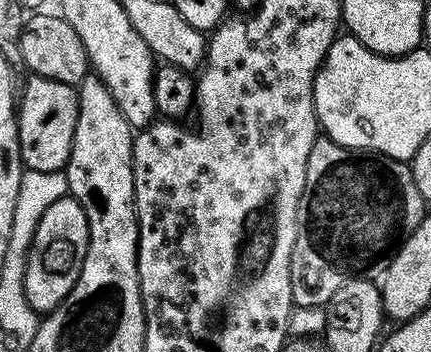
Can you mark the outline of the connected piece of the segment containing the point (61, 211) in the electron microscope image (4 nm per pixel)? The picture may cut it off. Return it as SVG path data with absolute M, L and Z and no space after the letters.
M74 198L61 199L44 209L44 217L40 217L40 225L36 225L36 237L32 237L24 273L24 293L34 311L49 313L68 297L80 277L87 249L88 217Z

